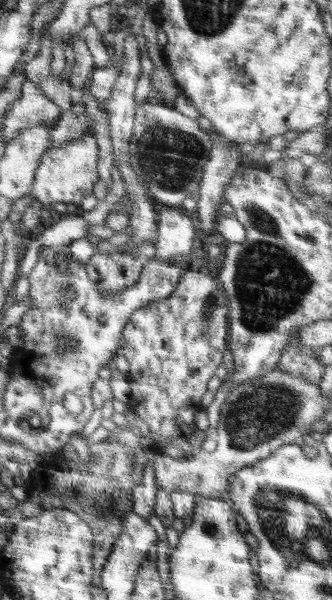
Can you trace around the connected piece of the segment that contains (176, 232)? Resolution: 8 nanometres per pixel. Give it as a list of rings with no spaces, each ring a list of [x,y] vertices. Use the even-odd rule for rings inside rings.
[[[157,205],[157,211],[158,240],[154,244],[156,259],[170,263],[172,257],[188,254],[196,248],[197,228],[187,212],[168,205]]]

